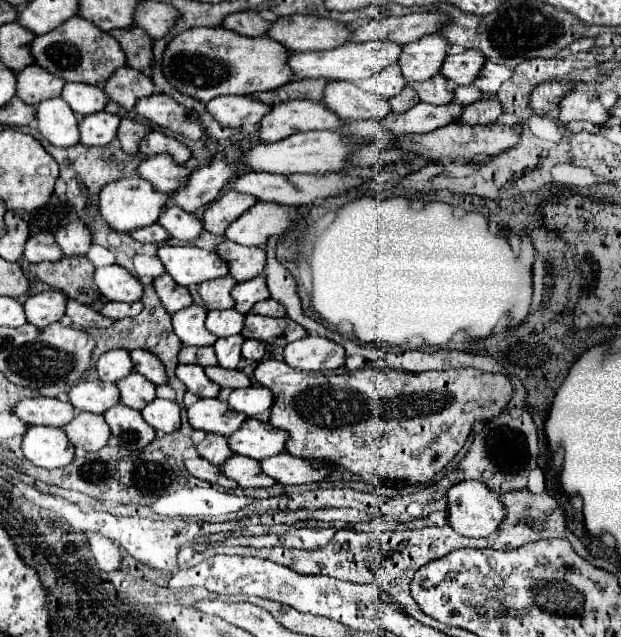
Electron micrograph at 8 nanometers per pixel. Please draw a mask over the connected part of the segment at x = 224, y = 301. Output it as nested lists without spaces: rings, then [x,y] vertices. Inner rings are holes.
[[[226,276],[226,278],[218,278],[218,280],[210,280],[210,282],[202,282],[198,286],[198,292],[204,300],[204,308],[208,312],[212,310],[228,310],[234,306],[234,300],[230,298],[230,290],[236,282]]]

